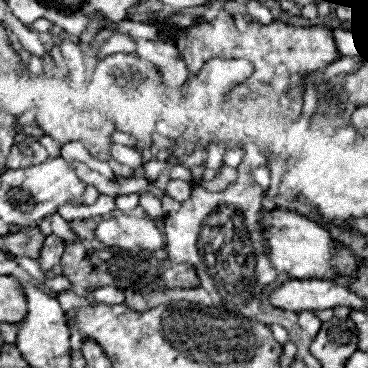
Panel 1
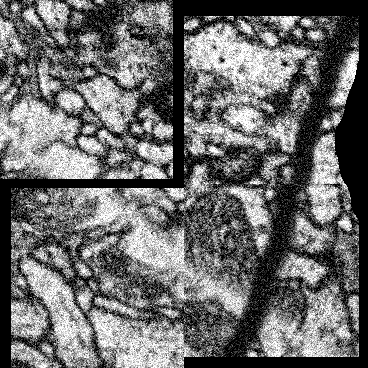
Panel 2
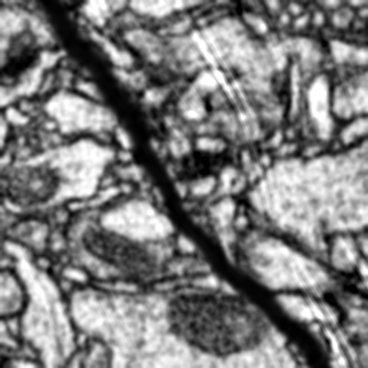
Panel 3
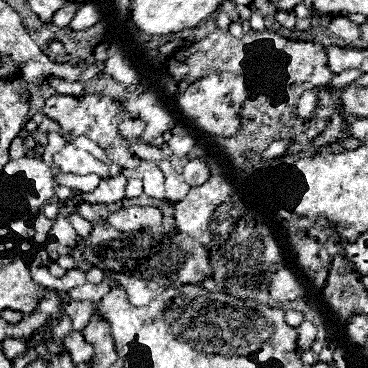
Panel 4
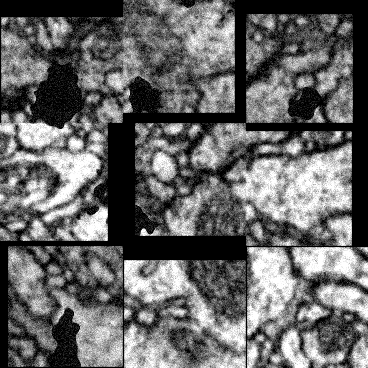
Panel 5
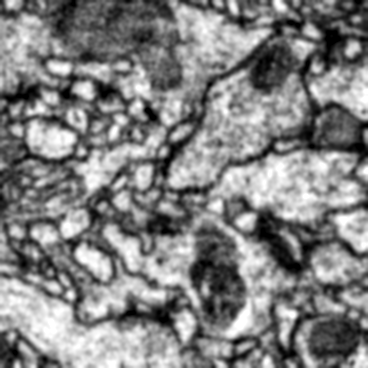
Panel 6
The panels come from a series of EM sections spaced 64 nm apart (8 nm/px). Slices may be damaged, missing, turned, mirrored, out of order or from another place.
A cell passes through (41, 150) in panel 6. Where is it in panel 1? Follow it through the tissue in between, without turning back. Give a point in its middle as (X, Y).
(91, 128)

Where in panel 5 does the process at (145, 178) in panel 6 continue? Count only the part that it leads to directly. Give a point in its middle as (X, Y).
(166, 168)

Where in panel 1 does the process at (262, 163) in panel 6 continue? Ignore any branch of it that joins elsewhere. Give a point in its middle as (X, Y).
(365, 181)

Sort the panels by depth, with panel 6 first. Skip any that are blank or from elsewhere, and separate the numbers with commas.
6, 5, 2, 3, 1, 4

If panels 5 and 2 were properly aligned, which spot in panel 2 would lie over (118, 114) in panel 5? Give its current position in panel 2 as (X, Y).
(111, 92)

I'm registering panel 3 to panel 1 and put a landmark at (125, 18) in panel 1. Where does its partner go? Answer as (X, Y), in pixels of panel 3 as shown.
(107, 36)

